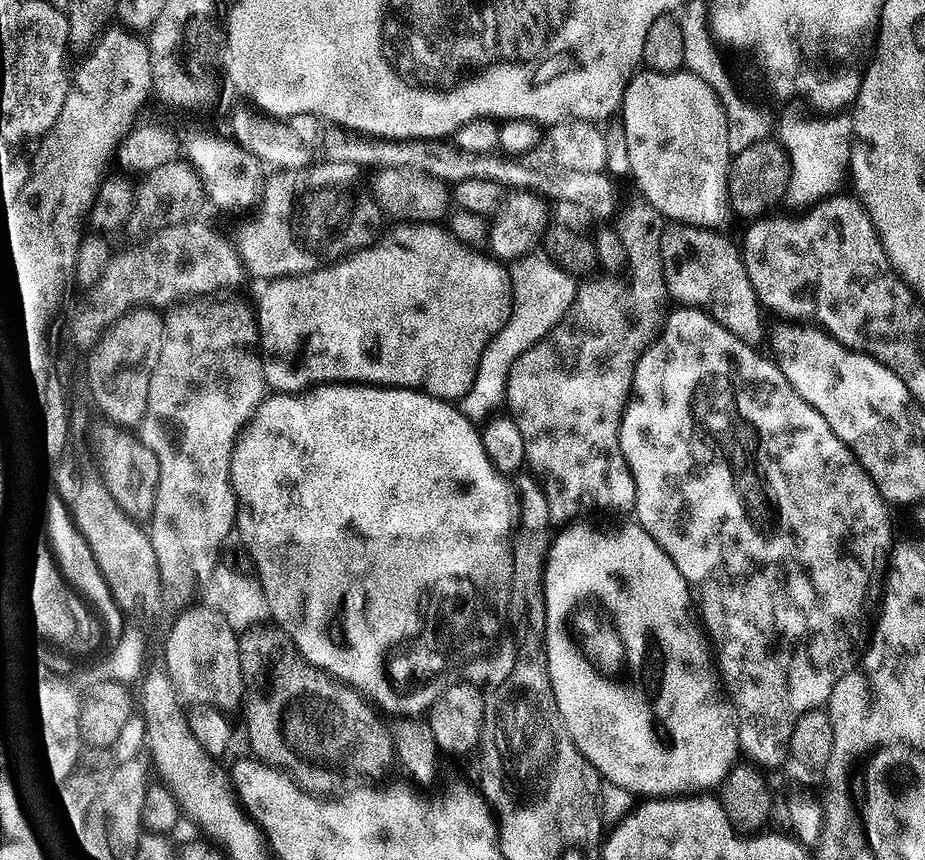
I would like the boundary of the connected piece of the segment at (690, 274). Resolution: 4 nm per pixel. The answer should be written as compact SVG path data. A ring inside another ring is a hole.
M676 224L665 227L662 238L662 262L664 263L664 281L668 287L668 295L677 305L700 308L703 312L721 324L730 334L737 336L742 342L756 346L766 336L766 326L760 322L761 305L754 294L754 286L750 286L750 278L746 274L744 258L739 247L736 248L719 231L711 228L695 228L689 224Z

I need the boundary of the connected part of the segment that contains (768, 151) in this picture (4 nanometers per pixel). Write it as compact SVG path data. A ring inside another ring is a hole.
M765 138L754 140L750 146L739 149L731 157L728 169L728 203L737 217L752 216L748 218L760 218L765 215L776 203L783 201L787 194L787 186L791 176L791 158L788 156L788 149L779 139Z

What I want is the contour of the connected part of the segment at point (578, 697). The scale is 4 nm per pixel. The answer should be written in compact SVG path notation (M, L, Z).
M573 522L555 533L544 565L544 649L548 655L548 673L554 698L558 702L558 710L564 723L573 735L578 750L595 766L601 777L607 783L630 790L637 797L671 798L685 794L704 794L709 790L719 789L720 783L741 755L736 712L727 695L722 694L722 681L714 663L714 652L705 629L694 615L694 601L686 578L678 574L678 566L670 562L658 542L654 542L654 538L650 538L650 534L646 534L646 530L639 524L629 522L625 528L603 532L600 528L591 528L584 523L588 522Z

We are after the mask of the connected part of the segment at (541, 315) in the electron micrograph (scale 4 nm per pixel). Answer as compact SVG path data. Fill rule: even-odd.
M543 250L528 252L525 256L511 261L510 275L512 277L510 318L486 346L474 382L458 402L460 413L473 422L487 421L497 411L495 408L505 403L510 366L514 366L514 362L522 353L530 350L530 346L534 346L546 334L550 334L554 326L558 326L558 322L570 310L576 297L577 281L569 272L559 268Z

